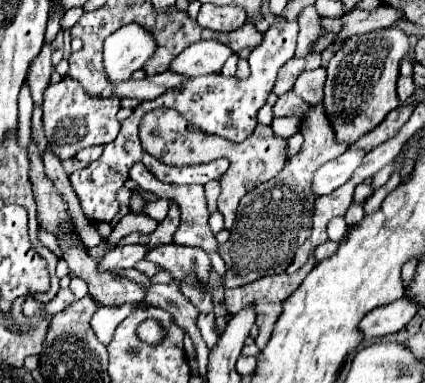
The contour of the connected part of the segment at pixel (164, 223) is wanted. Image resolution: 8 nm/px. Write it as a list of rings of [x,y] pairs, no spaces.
[[[171,202],[165,220],[161,220],[153,232],[149,232],[149,234],[141,234],[141,232],[127,234],[121,240],[121,244],[143,244],[143,246],[169,244],[169,242],[173,242],[173,234],[177,230],[177,226],[179,226],[179,206],[175,202]]]

